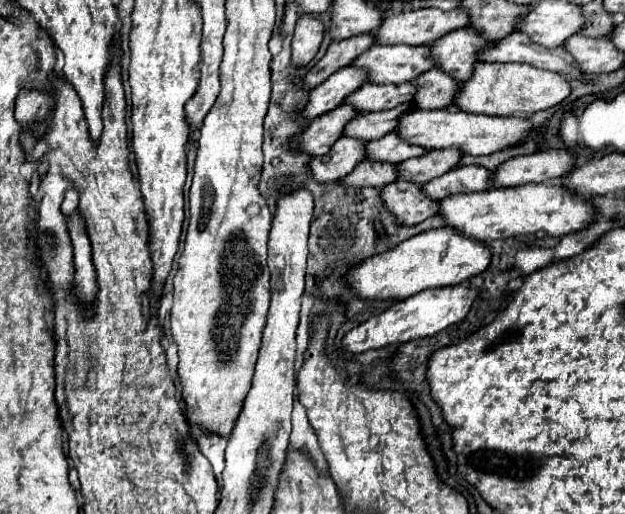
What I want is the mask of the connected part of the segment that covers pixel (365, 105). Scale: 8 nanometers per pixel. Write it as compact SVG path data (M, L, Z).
M364 84L356 92L344 98L342 104L350 104L356 112L376 112L376 110L392 110L400 104L410 102L414 96L414 86L398 84L398 86L370 86Z

